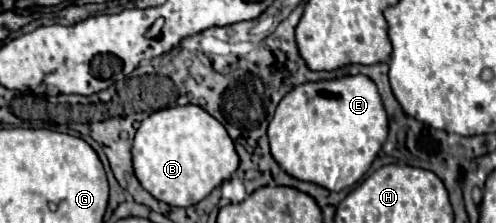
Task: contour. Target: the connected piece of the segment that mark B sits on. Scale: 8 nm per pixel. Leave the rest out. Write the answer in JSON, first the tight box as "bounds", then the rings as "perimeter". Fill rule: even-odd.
{"bounds":[132,105,238,207],"perimeter":[[[198,105],[172,107],[142,121],[132,145],[134,173],[140,185],[158,201],[192,207],[238,169],[238,155],[226,129]]]}

